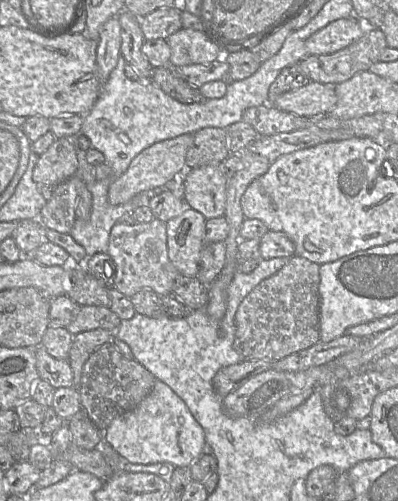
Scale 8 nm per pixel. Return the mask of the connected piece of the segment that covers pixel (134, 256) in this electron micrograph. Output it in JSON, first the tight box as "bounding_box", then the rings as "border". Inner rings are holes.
{"bounding_box":[107,218,180,297],"border":[[[157,218],[146,223],[117,222],[110,231],[107,254],[116,265],[113,287],[126,297],[143,289],[151,289],[159,296],[173,294],[174,281],[180,273],[168,256],[166,222]]]}

